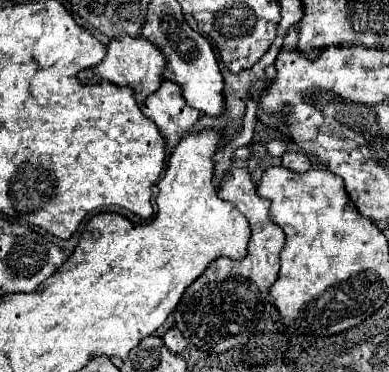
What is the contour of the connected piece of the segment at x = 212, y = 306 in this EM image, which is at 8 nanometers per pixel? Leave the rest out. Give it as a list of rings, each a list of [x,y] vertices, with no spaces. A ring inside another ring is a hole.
[[[231,168],[227,176],[221,178],[219,182],[219,196],[231,204],[237,206],[237,210],[247,218],[249,228],[251,228],[251,240],[249,240],[249,248],[247,248],[247,256],[241,260],[231,260],[231,258],[217,258],[209,264],[209,270],[205,270],[191,286],[189,290],[185,290],[183,298],[181,298],[181,306],[177,306],[177,310],[173,312],[175,316],[175,324],[177,328],[185,334],[187,342],[191,344],[189,348],[197,348],[197,350],[205,350],[205,352],[213,352],[219,354],[223,350],[235,348],[237,344],[245,342],[249,338],[249,334],[253,332],[257,320],[263,314],[263,306],[267,302],[269,296],[269,284],[273,286],[273,282],[277,280],[279,274],[279,254],[283,250],[285,244],[285,234],[283,230],[271,220],[269,216],[269,206],[271,202],[267,198],[261,198],[255,190],[255,184],[251,182],[251,174],[247,168]]]

